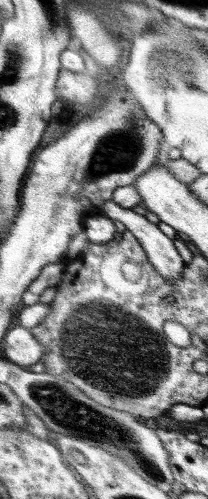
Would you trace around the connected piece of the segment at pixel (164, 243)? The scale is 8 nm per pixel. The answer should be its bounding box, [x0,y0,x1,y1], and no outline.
[101,200,185,280]

